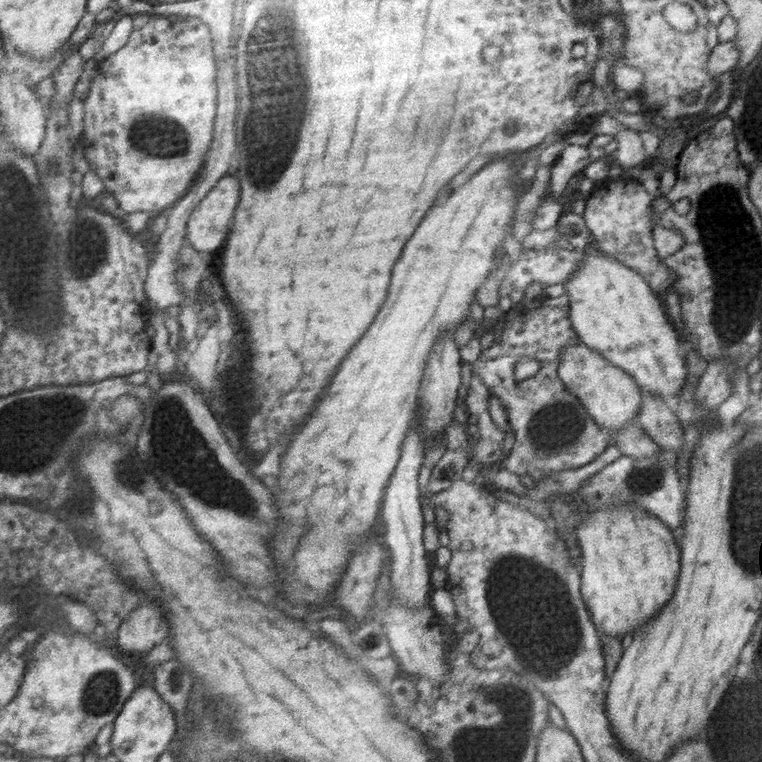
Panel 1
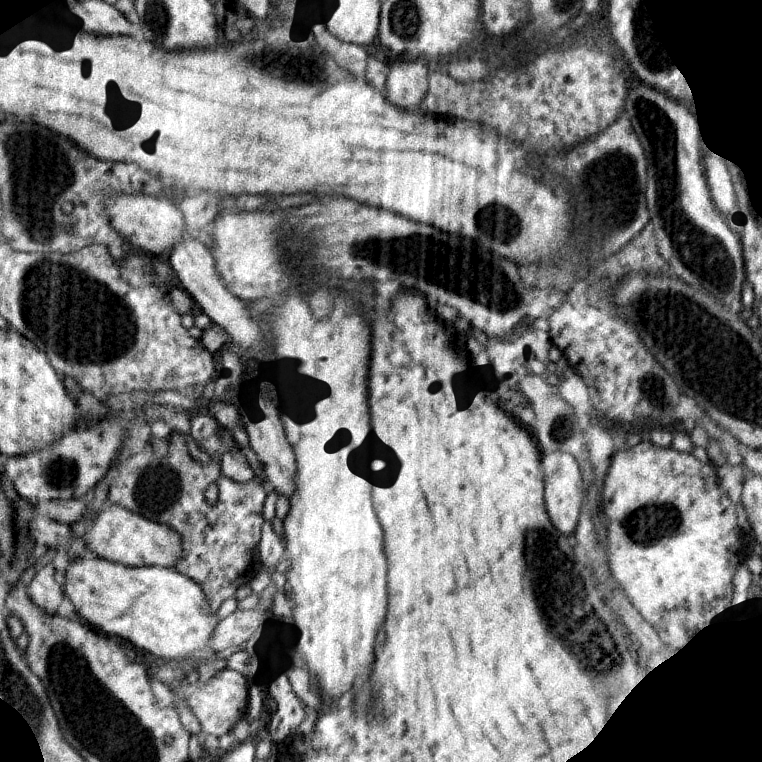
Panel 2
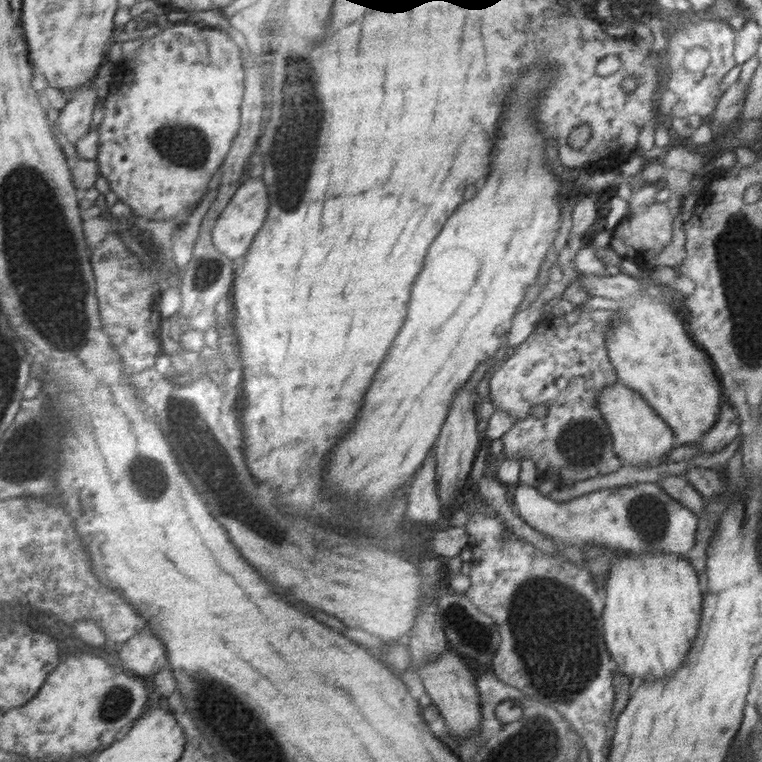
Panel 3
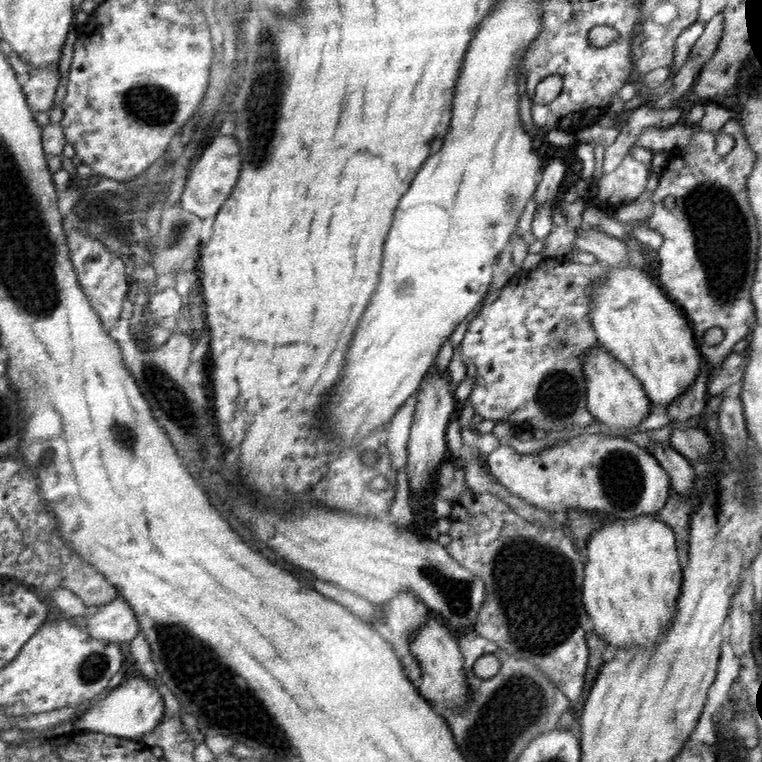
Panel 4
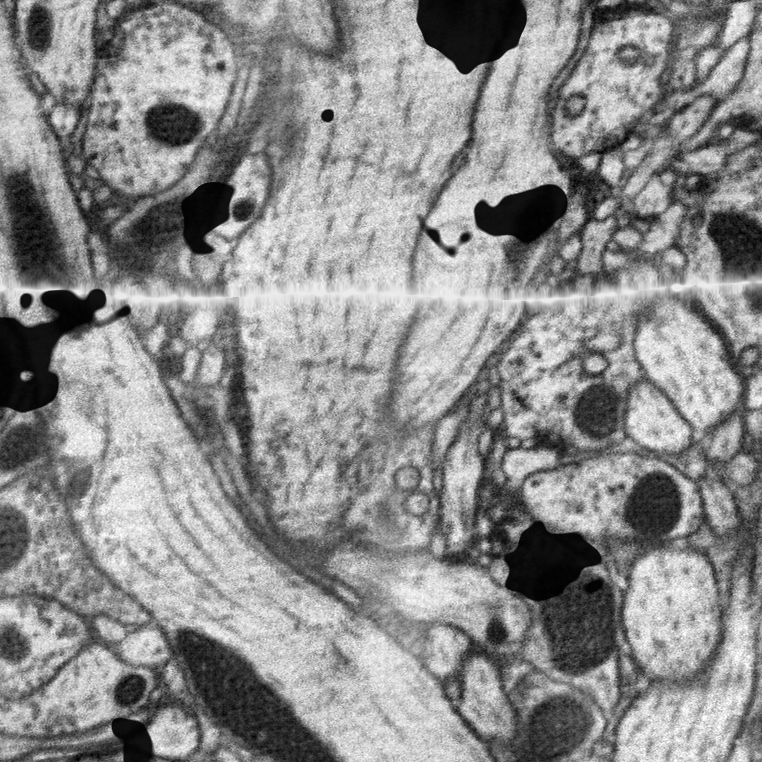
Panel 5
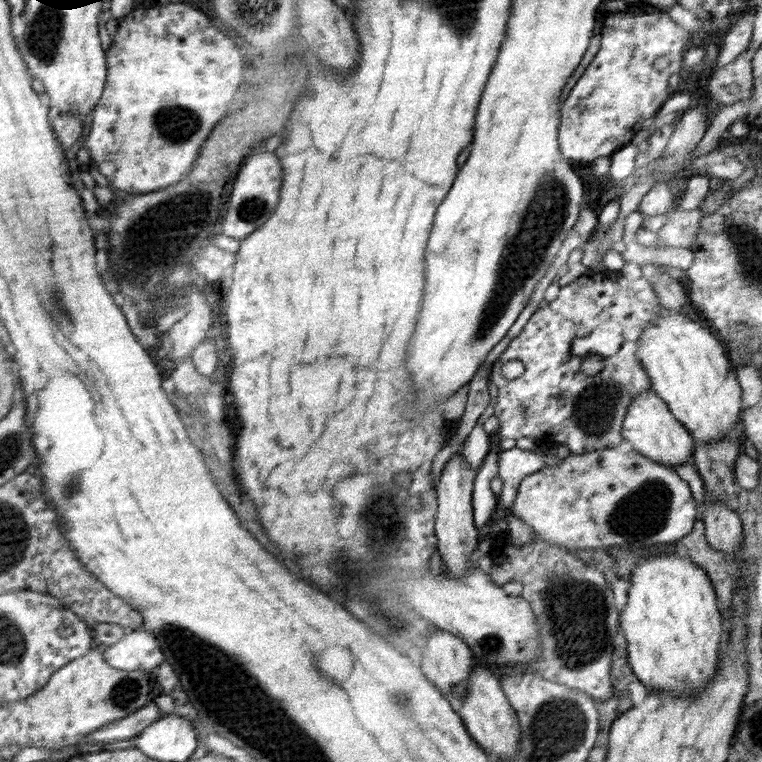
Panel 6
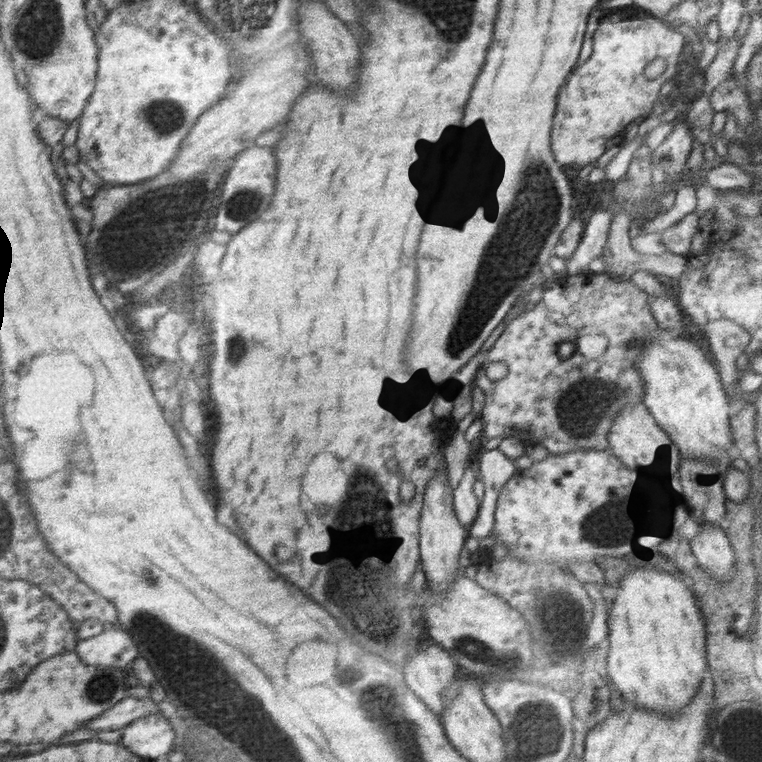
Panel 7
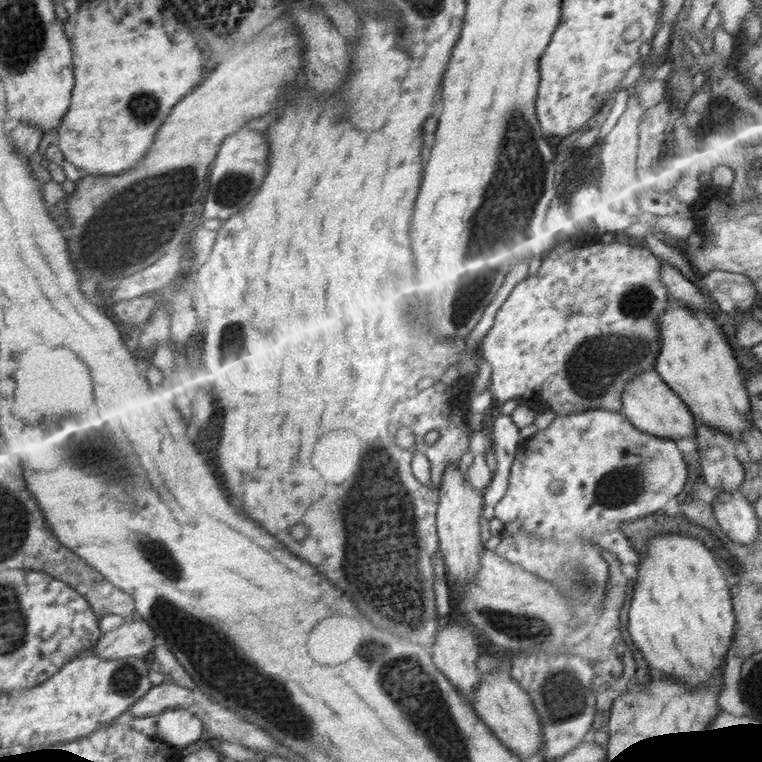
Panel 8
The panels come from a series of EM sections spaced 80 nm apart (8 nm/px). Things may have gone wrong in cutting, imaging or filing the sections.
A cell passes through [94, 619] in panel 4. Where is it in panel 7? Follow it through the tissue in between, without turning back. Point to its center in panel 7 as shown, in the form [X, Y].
[115, 648]

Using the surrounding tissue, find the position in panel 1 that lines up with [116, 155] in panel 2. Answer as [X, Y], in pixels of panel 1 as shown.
[420, 732]

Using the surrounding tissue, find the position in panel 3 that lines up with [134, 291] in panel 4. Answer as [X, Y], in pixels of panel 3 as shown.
[163, 330]

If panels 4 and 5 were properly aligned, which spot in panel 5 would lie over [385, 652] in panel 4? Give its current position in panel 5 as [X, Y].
[421, 671]

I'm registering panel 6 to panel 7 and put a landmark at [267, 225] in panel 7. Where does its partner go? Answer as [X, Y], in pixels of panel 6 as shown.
[280, 230]

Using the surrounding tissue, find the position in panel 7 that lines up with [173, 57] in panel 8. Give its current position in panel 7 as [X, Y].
[196, 68]

